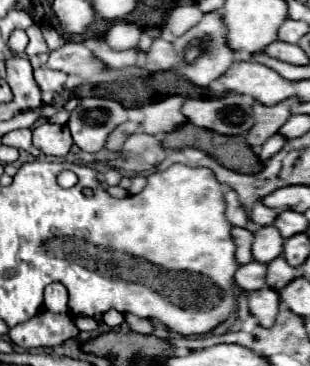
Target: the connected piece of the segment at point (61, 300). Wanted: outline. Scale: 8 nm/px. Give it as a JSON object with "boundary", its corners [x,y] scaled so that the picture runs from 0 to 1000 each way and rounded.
{"boundary":[[[165,776],[145,787],[145,847],[177,858],[223,858],[223,798],[203,776]]]}

